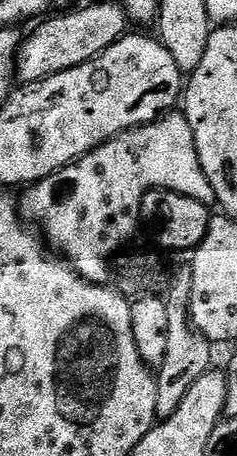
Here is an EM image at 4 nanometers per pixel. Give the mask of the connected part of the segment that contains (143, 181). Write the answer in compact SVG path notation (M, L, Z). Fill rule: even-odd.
M182 112L164 114L155 122L126 130L123 134L103 142L70 166L59 170L59 178L49 176L26 187L22 191L23 202L21 198L18 203L19 213L28 223L34 224L42 231L50 249L70 262L71 267L82 278L103 286L103 262L107 254L111 254L111 246L118 244L121 236L131 234L135 223L135 210L141 206L139 194L144 194L149 188L173 190L178 194L193 196L193 200L201 200L201 204L206 206L216 205L213 184L209 184L209 176L205 176L205 168L201 168L199 163L193 128L189 128L189 120Z

